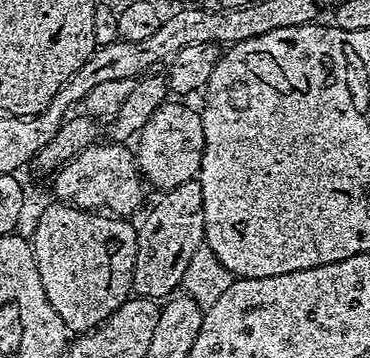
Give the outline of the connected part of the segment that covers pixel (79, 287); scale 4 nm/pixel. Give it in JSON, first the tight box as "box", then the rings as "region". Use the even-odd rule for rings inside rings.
{"box":[33,201,138,332],"region":[[[51,201],[42,208],[33,236],[37,273],[41,273],[41,285],[45,285],[49,305],[57,309],[57,317],[61,317],[68,332],[92,331],[94,327],[101,326],[126,299],[132,298],[133,261],[137,257],[138,236],[136,224],[118,215],[86,211],[58,201]]]}

